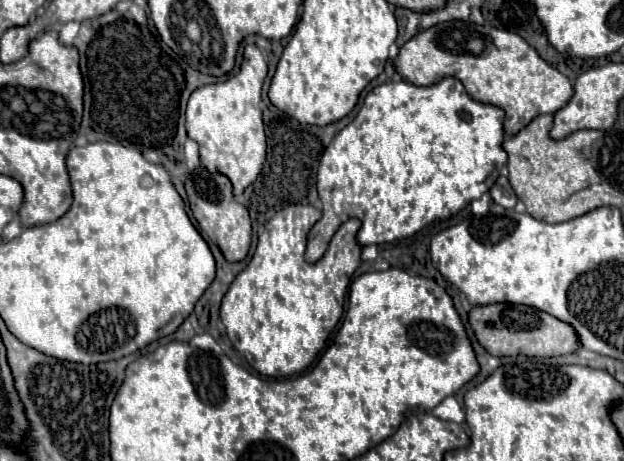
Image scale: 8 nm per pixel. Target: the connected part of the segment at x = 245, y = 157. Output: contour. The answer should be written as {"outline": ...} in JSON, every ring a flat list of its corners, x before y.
{"outline":[[247,45,243,63,237,75,229,77,223,83,213,83,199,87,191,93,187,103,187,135,189,139,197,141,201,145,201,163,209,173,221,173,229,177,233,183,233,193,241,195,261,173,261,167,265,163,265,129,261,119,261,87,267,77,267,63,259,51,257,45]]}

